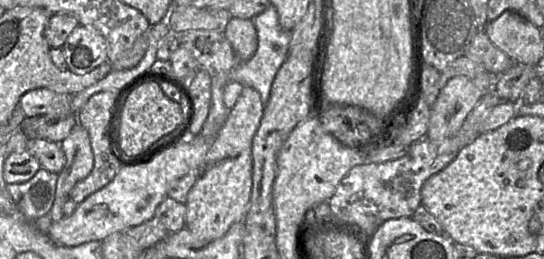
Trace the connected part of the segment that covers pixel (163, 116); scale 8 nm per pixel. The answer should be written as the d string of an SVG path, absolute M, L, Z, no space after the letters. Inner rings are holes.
M145 83L129 96L117 122L117 146L124 157L144 155L161 140L170 135L183 119L181 107L167 98L158 84Z

